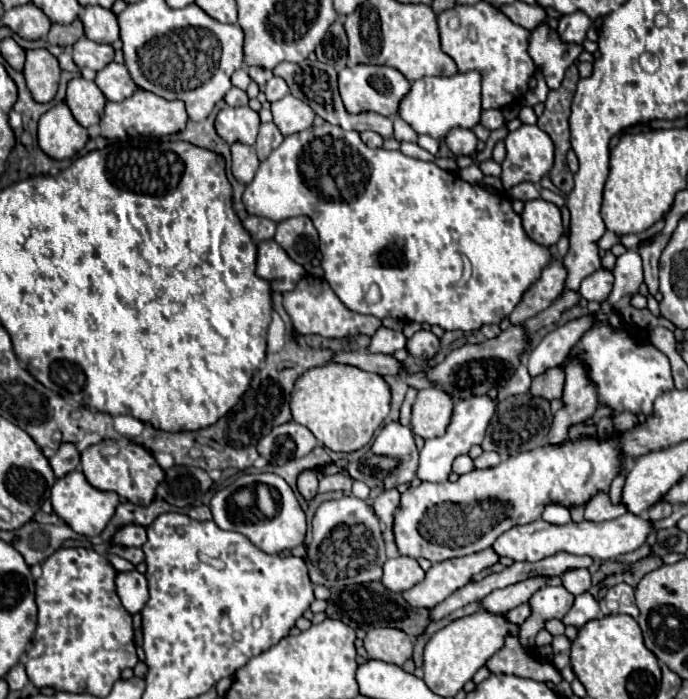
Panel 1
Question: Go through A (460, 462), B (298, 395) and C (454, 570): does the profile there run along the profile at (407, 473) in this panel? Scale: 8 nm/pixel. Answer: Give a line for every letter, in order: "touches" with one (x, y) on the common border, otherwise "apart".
A: apart
B: touches (377, 432)
C: apart

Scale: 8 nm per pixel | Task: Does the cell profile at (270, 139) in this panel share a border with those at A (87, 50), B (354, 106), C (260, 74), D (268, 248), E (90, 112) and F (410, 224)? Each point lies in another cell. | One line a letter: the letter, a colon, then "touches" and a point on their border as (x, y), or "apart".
A: apart
B: apart
C: apart
D: apart
E: apart
F: touches (273, 151)

